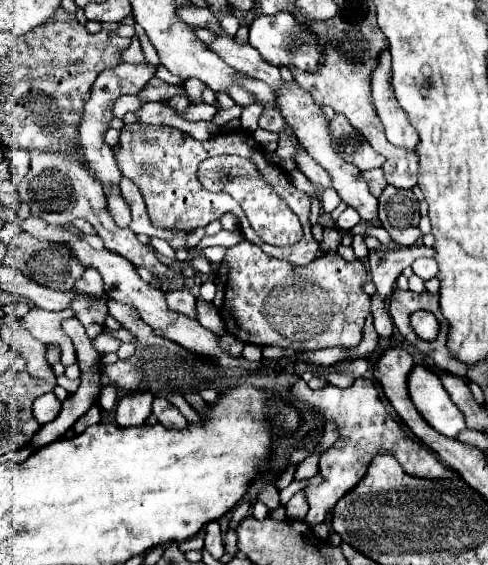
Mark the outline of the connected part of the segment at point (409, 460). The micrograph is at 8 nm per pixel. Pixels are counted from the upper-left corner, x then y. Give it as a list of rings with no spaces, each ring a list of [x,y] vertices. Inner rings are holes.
[[[355,379],[355,383],[347,389],[325,385],[323,389],[317,391],[309,389],[305,381],[297,381],[291,387],[291,397],[305,409],[309,409],[313,415],[317,415],[321,421],[337,423],[337,435],[339,435],[333,447],[329,447],[319,455],[319,475],[323,477],[323,483],[309,485],[303,489],[309,503],[309,513],[305,517],[309,525],[323,523],[325,519],[331,517],[335,503],[361,481],[361,477],[367,471],[367,465],[375,455],[383,453],[393,455],[409,475],[417,477],[443,479],[457,475],[453,469],[447,469],[427,447],[407,437],[407,433],[401,429],[401,425],[393,419],[393,415],[381,401],[375,383],[369,379]]]

